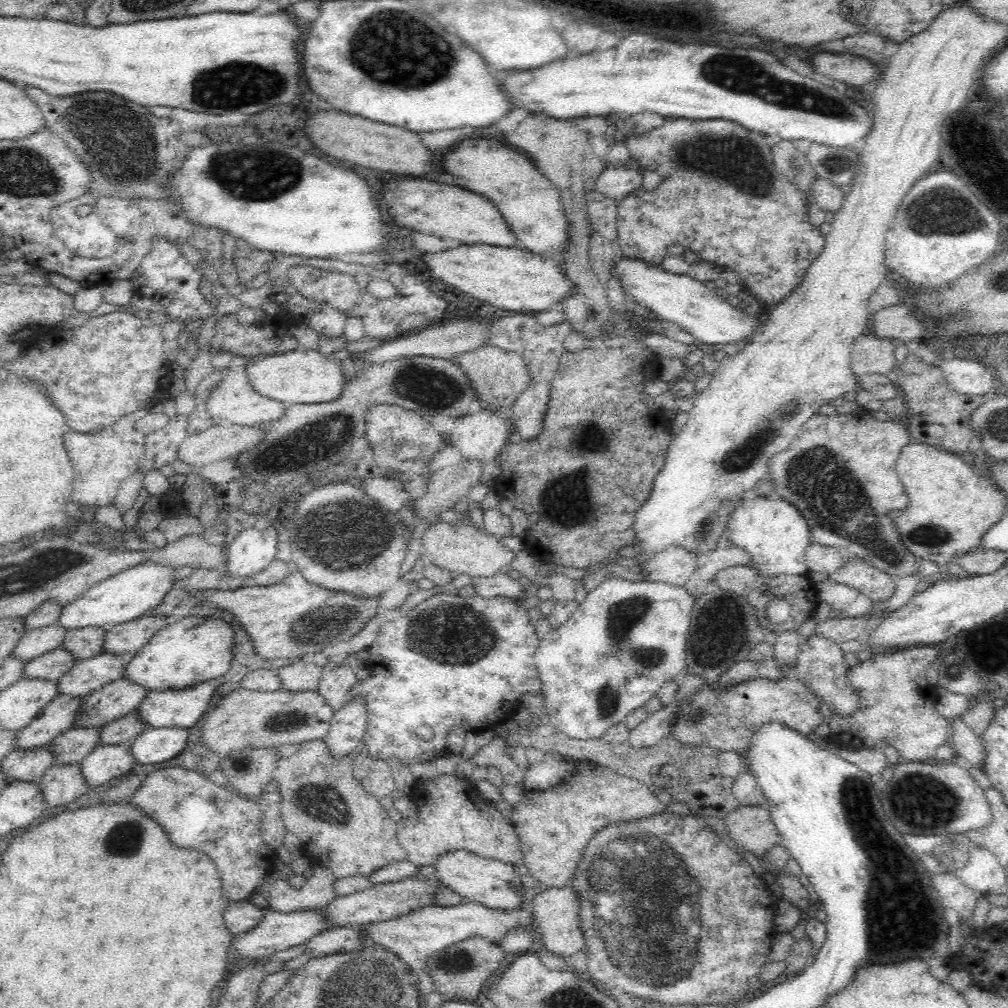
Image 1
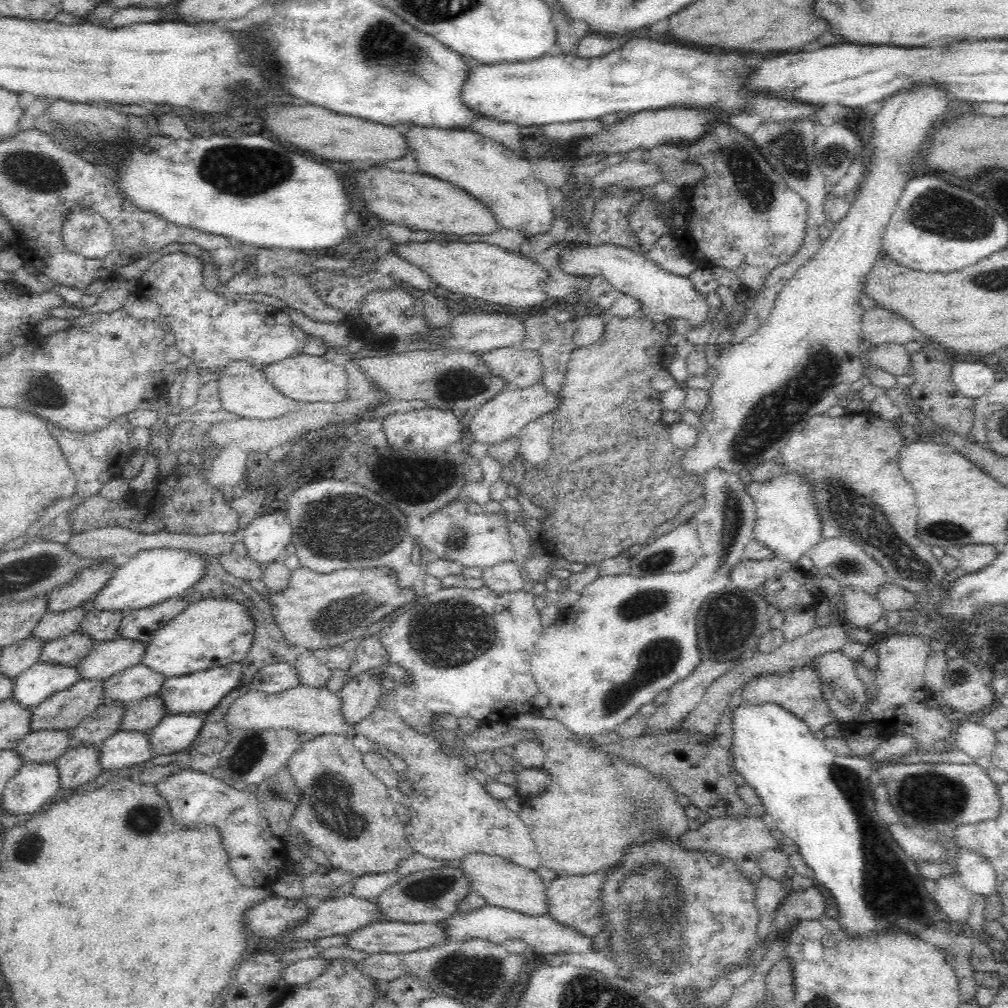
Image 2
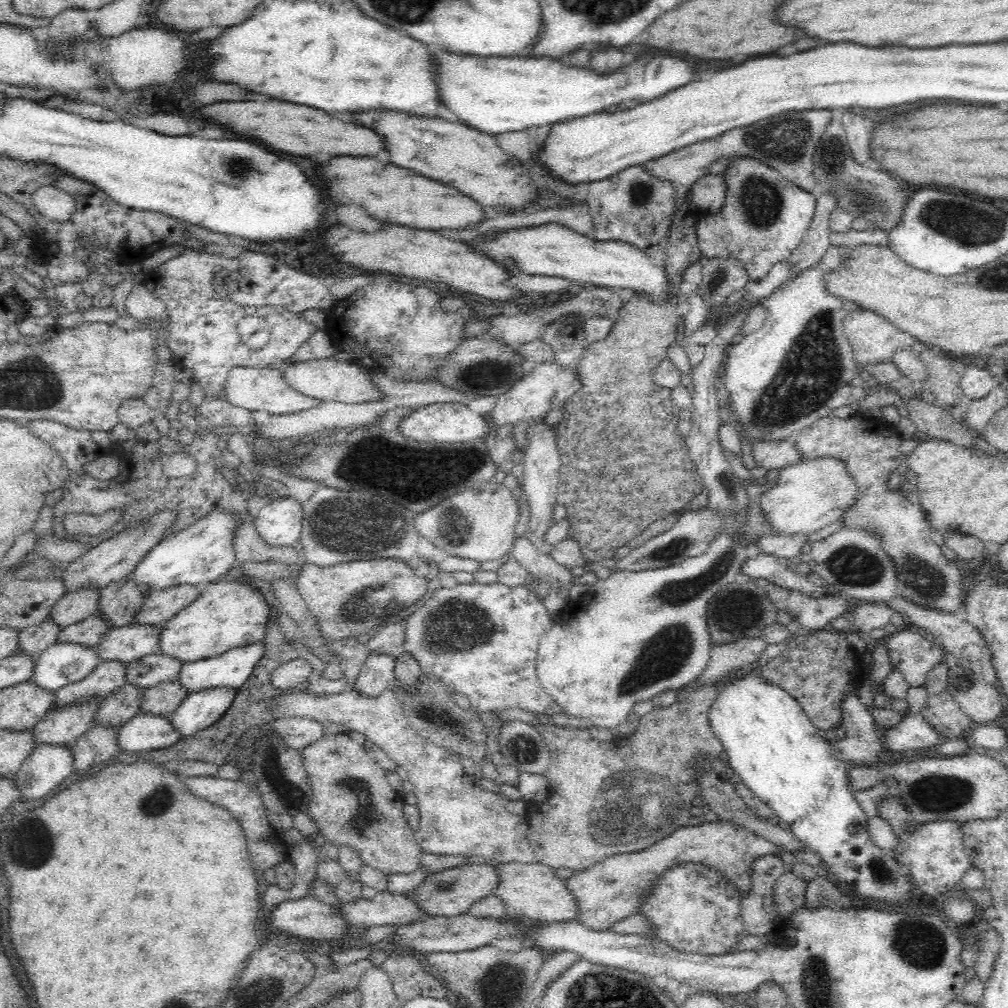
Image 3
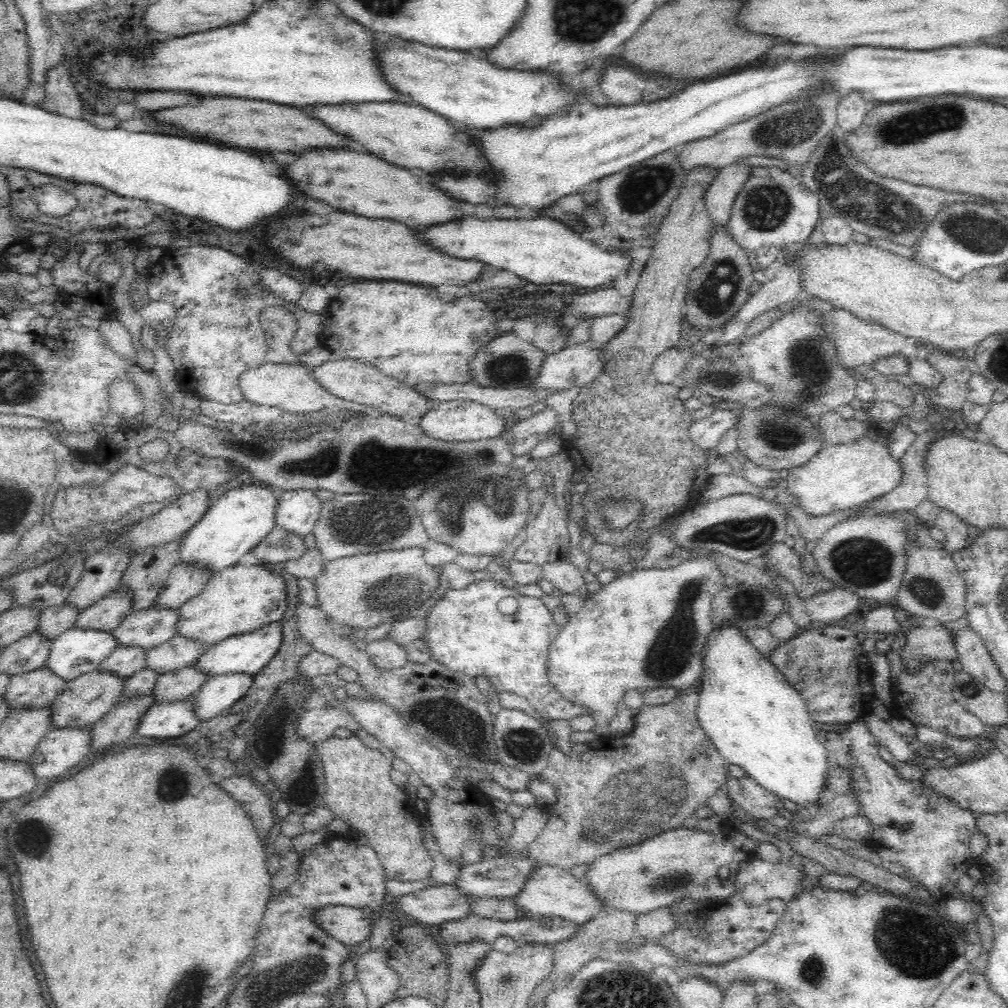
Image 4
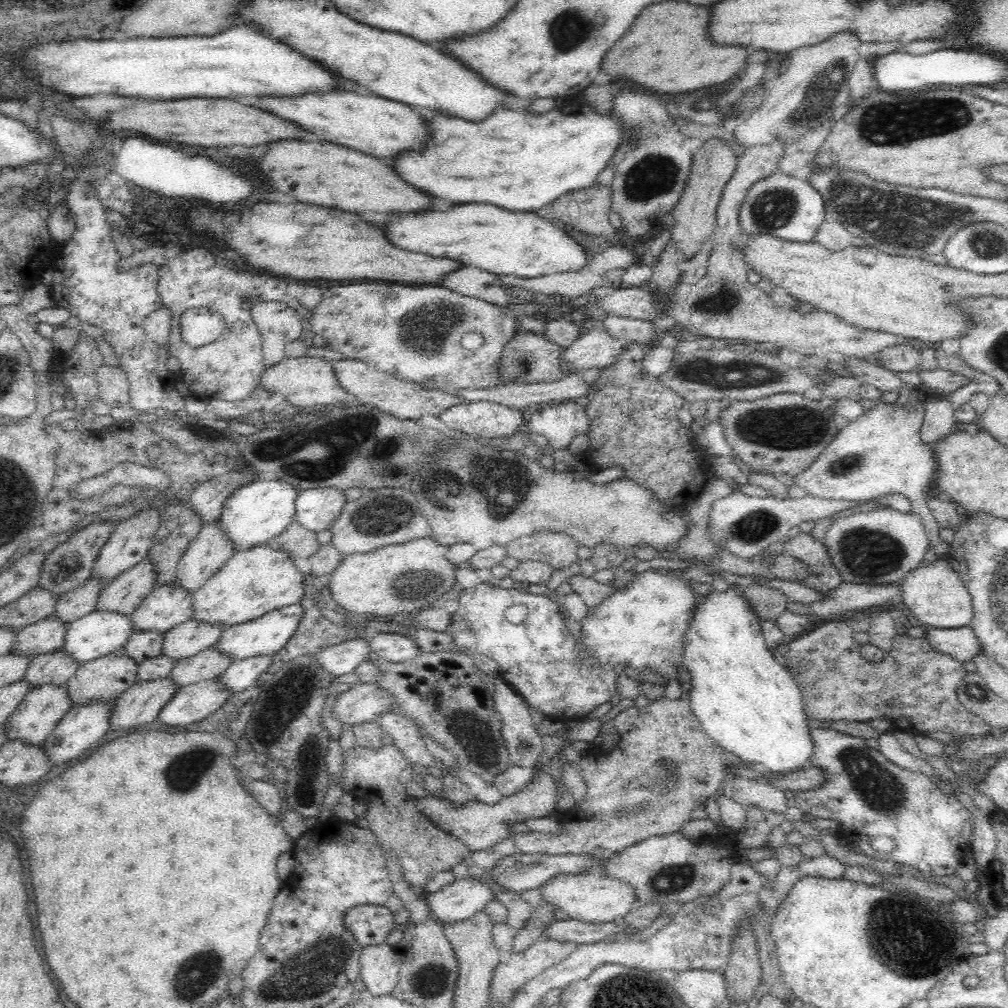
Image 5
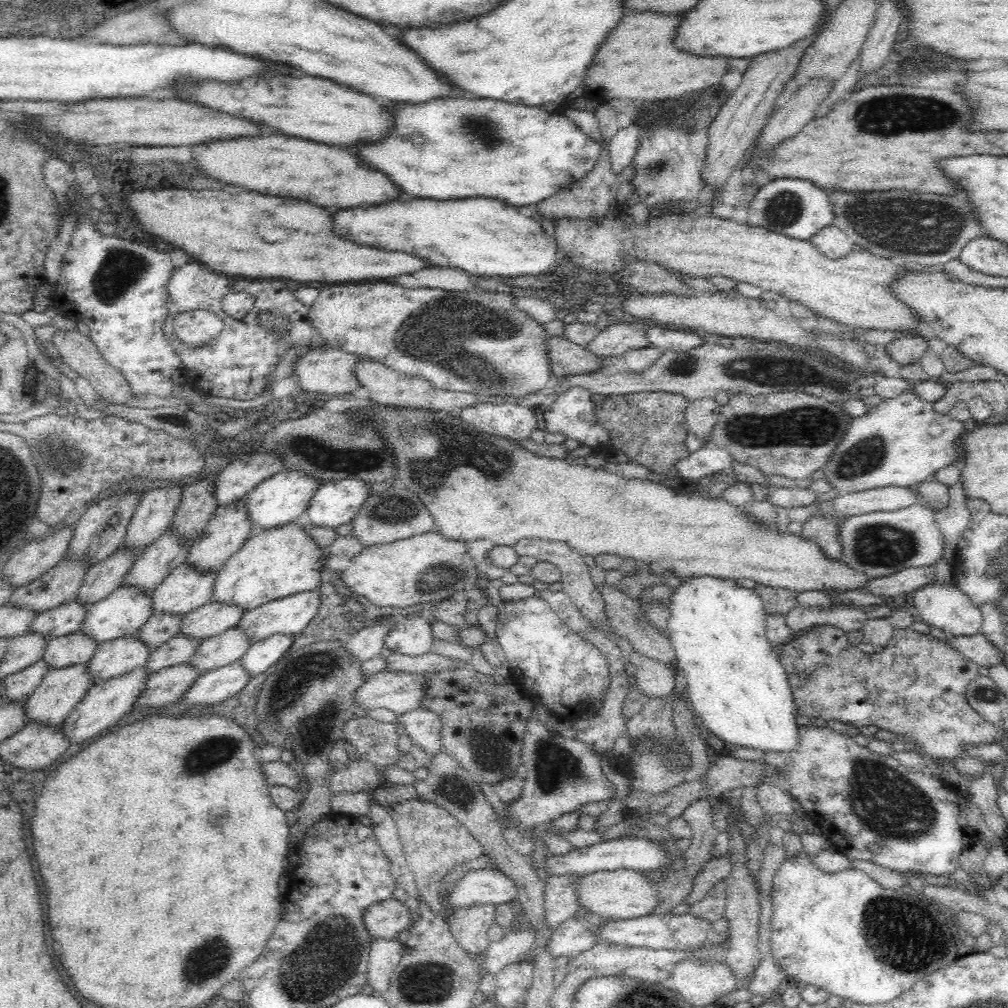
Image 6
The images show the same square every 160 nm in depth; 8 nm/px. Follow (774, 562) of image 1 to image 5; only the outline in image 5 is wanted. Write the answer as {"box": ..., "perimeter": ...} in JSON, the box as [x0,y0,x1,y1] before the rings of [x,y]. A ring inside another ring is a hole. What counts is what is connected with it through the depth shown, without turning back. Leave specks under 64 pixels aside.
{"box":[792,403,951,556],"perimeter":[[[922,403],[907,411],[902,409],[902,405],[876,404],[839,430],[834,440],[804,472],[792,476],[792,486],[822,500],[846,500],[859,504],[884,498],[888,494],[902,494],[911,501],[913,513],[920,516],[930,547],[934,547],[937,556],[948,556],[951,546],[940,539],[940,528],[927,506],[929,494],[926,493],[937,466],[933,444],[924,444],[919,437],[924,412]]]}

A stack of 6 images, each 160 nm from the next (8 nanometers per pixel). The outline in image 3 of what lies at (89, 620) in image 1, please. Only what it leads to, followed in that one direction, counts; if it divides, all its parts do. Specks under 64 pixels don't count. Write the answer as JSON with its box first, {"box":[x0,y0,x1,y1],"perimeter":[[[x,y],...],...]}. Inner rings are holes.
{"box":[130,512,250,592],"perimeter":[[[210,512],[210,516],[200,518],[190,528],[178,532],[158,542],[130,574],[136,585],[144,586],[148,592],[164,590],[178,585],[195,585],[202,587],[216,580],[218,576],[237,566],[232,540],[242,520],[250,519],[247,512],[229,514],[229,512]]]}

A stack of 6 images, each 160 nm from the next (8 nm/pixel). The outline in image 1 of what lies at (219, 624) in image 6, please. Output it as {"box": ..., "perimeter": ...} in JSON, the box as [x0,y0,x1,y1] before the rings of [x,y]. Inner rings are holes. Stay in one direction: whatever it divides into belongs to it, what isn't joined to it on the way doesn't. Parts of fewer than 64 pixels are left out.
{"box":[72,679,147,727],"perimeter":[[[126,679],[105,684],[82,699],[72,727],[103,727],[136,709],[147,693]]]}

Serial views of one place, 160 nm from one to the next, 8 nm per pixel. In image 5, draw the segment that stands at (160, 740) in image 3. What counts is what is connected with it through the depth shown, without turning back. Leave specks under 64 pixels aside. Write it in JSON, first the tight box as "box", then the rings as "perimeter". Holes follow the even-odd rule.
{"box":[156,679,231,726],"perimeter":[[[218,679],[203,680],[179,688],[162,706],[156,721],[166,726],[184,726],[204,720],[219,710],[231,694],[220,687]]]}

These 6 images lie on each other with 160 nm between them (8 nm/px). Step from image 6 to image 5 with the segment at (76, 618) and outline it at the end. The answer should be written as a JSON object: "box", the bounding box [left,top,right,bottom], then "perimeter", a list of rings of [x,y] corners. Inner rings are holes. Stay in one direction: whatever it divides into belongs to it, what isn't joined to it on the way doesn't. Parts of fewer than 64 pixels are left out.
{"box":[10,616,67,658],"perimeter":[[[53,616],[26,625],[17,631],[10,653],[34,658],[41,654],[60,651],[65,644],[66,630],[67,625]]]}

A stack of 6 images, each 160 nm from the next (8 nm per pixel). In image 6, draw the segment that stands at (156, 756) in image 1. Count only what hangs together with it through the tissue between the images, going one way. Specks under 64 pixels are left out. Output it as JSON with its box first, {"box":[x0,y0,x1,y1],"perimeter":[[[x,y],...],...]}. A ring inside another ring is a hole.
{"box":[240,634,294,683],"perimeter":[[[274,634],[262,642],[250,644],[248,650],[240,658],[244,671],[248,673],[248,678],[254,683],[260,679],[264,672],[276,664],[283,654],[286,654],[294,640],[293,636]]]}

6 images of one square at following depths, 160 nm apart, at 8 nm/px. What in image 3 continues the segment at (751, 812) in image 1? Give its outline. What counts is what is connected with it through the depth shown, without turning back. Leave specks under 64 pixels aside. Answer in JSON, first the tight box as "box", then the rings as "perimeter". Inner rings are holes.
{"box":[564,819,788,931],"perimeter":[[[718,819],[698,826],[686,825],[674,829],[670,836],[662,837],[662,840],[650,845],[650,848],[604,857],[590,868],[573,872],[564,883],[574,895],[578,907],[573,920],[592,930],[603,931],[610,929],[614,922],[638,913],[640,904],[644,904],[644,894],[652,890],[654,878],[666,868],[682,862],[699,862],[713,866],[723,872],[740,892],[747,893],[752,888],[754,860],[759,856],[780,855],[784,851],[788,850],[758,836],[745,826]]]}

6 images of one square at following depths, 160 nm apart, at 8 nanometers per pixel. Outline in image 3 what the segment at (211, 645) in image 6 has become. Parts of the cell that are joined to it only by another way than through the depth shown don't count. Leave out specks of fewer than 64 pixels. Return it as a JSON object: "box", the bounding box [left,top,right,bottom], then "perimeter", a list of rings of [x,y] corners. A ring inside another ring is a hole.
{"box":[138,681,188,717],"perimeter":[[[178,681],[159,682],[142,691],[142,702],[138,706],[138,713],[162,717],[172,714],[188,694]]]}

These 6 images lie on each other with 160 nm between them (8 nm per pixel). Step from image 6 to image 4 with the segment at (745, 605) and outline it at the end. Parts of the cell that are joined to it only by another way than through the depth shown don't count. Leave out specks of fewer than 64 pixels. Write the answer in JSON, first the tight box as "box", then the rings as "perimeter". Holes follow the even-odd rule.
{"box":[696,623,828,815],"perimeter":[[[726,623],[709,636],[703,654],[703,675],[700,678],[699,701],[696,714],[708,738],[725,758],[727,764],[735,764],[748,774],[758,786],[770,791],[794,811],[806,809],[813,815],[816,810],[827,809],[821,794],[828,784],[828,753],[814,731],[802,695],[786,681],[786,677],[770,661],[767,655],[755,651],[754,646],[732,623]]]}

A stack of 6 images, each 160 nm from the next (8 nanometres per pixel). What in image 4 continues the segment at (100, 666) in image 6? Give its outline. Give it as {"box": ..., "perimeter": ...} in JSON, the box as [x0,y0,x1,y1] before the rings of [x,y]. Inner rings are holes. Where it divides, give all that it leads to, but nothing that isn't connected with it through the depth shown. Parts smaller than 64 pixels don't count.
{"box":[50,671,125,729],"perimeter":[[[92,671],[67,682],[67,687],[50,704],[50,729],[91,728],[114,705],[122,701],[125,680],[108,671]]]}

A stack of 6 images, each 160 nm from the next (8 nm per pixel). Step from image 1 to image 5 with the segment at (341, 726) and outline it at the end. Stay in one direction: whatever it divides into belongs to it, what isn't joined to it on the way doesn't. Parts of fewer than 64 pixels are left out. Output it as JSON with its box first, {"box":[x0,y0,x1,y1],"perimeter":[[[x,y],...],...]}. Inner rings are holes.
{"box":[368,634,421,663],"perimeter":[[[378,634],[368,642],[372,656],[382,657],[393,663],[412,660],[421,653],[414,642],[402,634]]]}

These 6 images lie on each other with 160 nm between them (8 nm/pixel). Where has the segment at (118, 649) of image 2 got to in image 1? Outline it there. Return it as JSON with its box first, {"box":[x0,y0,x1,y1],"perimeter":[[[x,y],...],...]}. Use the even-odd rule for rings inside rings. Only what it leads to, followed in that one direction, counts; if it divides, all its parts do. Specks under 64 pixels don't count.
{"box":[58,653,131,697],"perimeter":[[[100,653],[86,660],[76,661],[58,681],[58,695],[86,697],[105,684],[122,679],[124,666],[131,655]]]}

